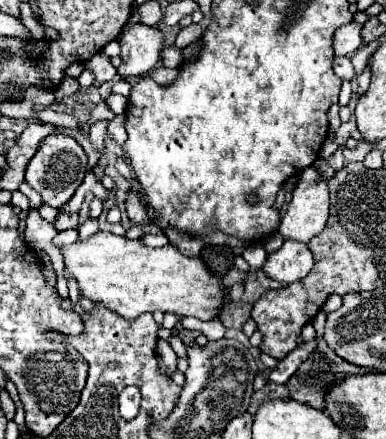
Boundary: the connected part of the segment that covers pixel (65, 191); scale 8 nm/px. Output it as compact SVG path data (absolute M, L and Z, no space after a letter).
M55 132L53 136L49 136L41 142L37 154L27 164L25 180L29 182L29 186L33 190L37 190L41 194L43 204L49 204L53 208L61 208L71 200L75 190L83 182L85 172L87 172L87 154L83 152L83 148L75 142L75 138L61 134L61 132Z

